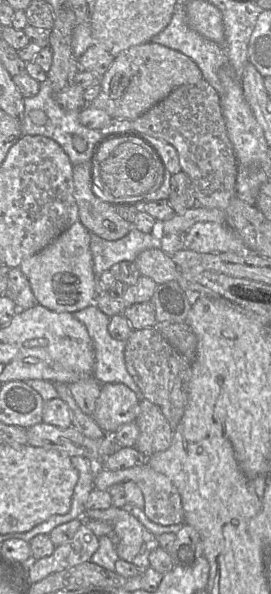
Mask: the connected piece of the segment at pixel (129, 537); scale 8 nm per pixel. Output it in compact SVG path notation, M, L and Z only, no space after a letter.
M124 508L86 510L84 517L100 520L112 526L112 540L119 559L134 564L141 571L150 567L149 555L159 543L157 536L147 530L140 521Z

